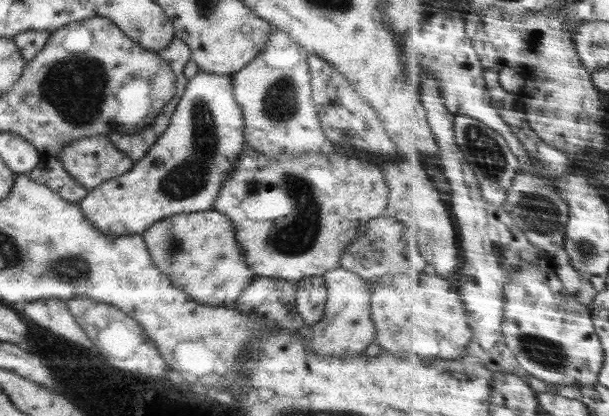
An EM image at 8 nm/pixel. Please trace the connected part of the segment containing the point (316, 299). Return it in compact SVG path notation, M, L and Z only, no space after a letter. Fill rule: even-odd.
M312 275L300 279L296 285L296 310L303 319L305 328L322 319L327 300L325 279L322 276Z

